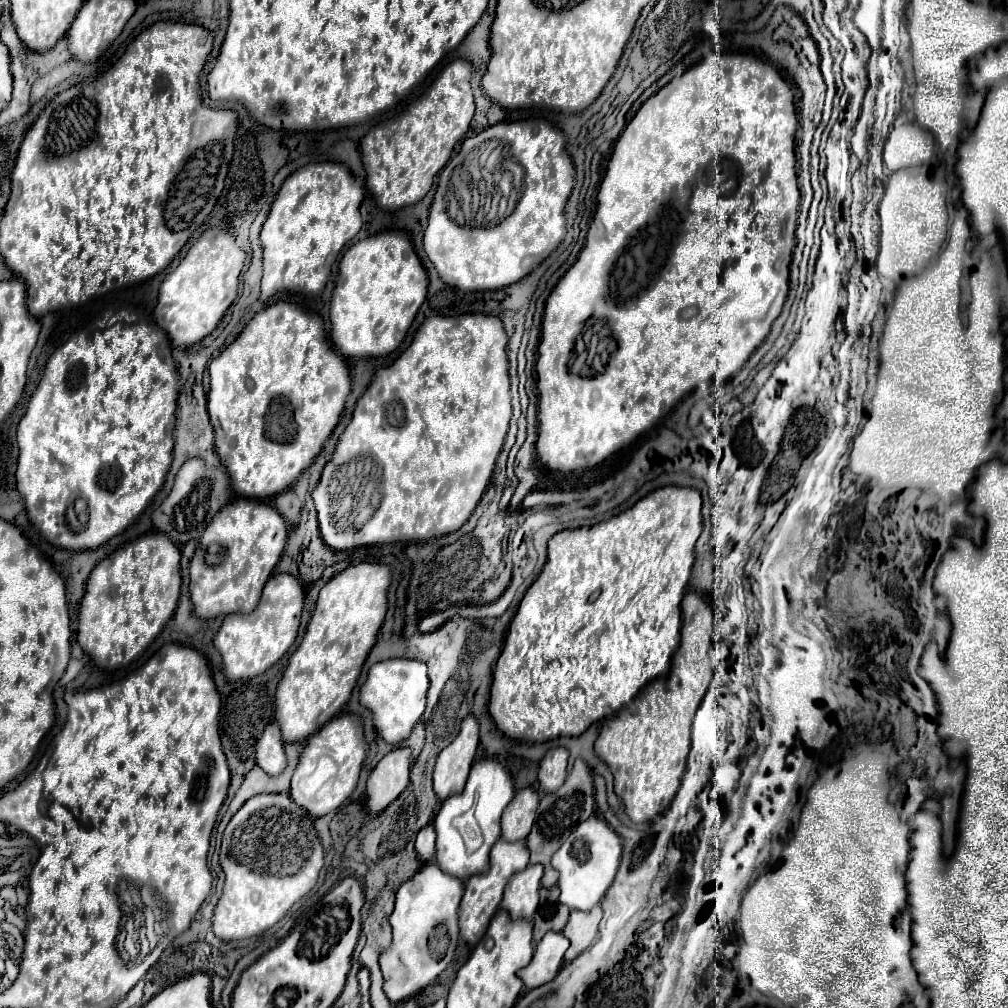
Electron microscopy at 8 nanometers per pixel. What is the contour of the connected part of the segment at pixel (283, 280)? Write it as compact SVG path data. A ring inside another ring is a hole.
M319 162L295 170L281 186L261 230L263 280L261 298L281 290L321 292L331 264L343 246L361 230L359 206L363 188L345 164Z

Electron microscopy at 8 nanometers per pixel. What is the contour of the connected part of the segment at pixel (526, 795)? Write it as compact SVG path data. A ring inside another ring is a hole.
M531 788L519 790L501 816L501 838L509 840L509 842L527 838L527 834L535 822L537 806L539 806L537 792L533 792Z

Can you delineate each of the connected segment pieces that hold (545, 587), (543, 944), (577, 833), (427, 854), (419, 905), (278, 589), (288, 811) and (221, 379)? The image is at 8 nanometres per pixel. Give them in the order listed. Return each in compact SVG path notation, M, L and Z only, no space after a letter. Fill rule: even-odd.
M665 486L643 500L639 500L633 508L625 510L623 514L599 522L591 528L575 528L575 530L563 530L555 534L547 544L547 562L539 574L539 578L533 582L533 586L523 596L519 610L509 626L503 652L495 664L493 682L491 682L491 698L489 698L489 714L495 718L497 728L507 734L509 738L527 740L527 742L545 742L557 736L579 736L583 734L593 722L601 720L609 712L617 712L621 706L625 706L637 692L649 684L649 680L655 680L657 676L663 676L669 670L671 656L677 650L679 644L679 630L681 630L681 600L683 592L691 574L693 566L693 546L701 534L701 494L695 488L685 486Z
M547 932L537 944L533 960L521 970L521 980L527 990L539 988L551 982L563 962L563 954L569 948L569 940L559 932Z
M591 816L579 824L551 858L551 866L559 872L557 886L561 890L561 904L581 912L589 912L593 906L597 906L617 874L619 860L621 838L617 832L613 832L613 828L609 828L609 824L605 824L605 820L601 820L601 816Z
M427 824L419 830L415 840L415 850L423 862L427 862L435 854L435 828L433 824Z
M431 862L425 864L411 880L407 880L395 896L395 910L389 918L393 926L391 946L381 954L381 972L385 978L385 994L391 1002L401 1002L415 996L431 984L453 960L459 942L459 902L463 896L463 882L441 872Z
M275 574L263 588L263 596L255 612L225 616L217 636L215 648L223 656L225 676L229 680L253 678L269 670L293 646L301 622L305 592L299 580L291 574Z
M261 794L253 796L253 800L247 800L227 824L219 860L225 872L225 886L213 912L213 932L217 938L231 942L265 932L267 928L277 924L289 912L289 908L315 886L323 868L323 846L313 828L313 818L287 794Z
M275 302L273 306L267 306L265 310L257 312L249 324L243 328L243 332L235 338L233 344L229 344L221 356L217 360L211 362L209 366L209 378L211 378L211 388L209 388L209 394L207 394L207 412L209 412L209 418L211 418L211 424L213 424L213 432L215 432L215 448L217 448L217 454L225 466L225 470L229 472L231 476L231 486L233 490L239 494L239 496L245 496L245 498L267 498L267 496L275 496L279 492L283 492L285 488L289 488L295 478L313 462L313 458L321 452L325 440L331 436L333 428L337 426L339 422L339 416L343 412L343 406L345 406L345 400L351 392L351 378L349 378L349 370L347 370L347 364L345 360L333 350L333 346L329 344L327 336L325 336L325 330L323 330L323 322L317 314L313 312L307 312L303 308L299 308L297 304L291 304L291 302Z

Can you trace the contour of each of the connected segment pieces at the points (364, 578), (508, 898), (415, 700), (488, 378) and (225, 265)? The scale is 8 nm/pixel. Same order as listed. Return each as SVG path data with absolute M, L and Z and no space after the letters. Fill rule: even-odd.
M361 562L351 566L337 576L333 576L319 592L317 606L313 610L311 622L307 624L307 632L297 652L289 658L289 666L283 672L283 678L275 692L275 720L281 726L285 742L303 742L313 732L317 732L323 724L327 724L349 700L361 668L371 652L377 632L385 620L387 612L387 590L391 586L391 568L385 564L369 564Z
M531 864L525 870L513 874L505 886L501 908L509 912L511 920L527 918L531 920L539 904L539 886L541 886L543 866Z
M389 658L371 666L367 680L361 688L361 704L373 712L379 736L389 744L397 744L409 738L413 726L423 716L427 690L429 690L429 678L427 678L427 666L423 662Z
M431 316L421 324L411 346L391 366L375 372L313 492L319 530L327 546L347 550L367 544L431 540L459 530L469 520L509 430L507 342L497 316Z
M209 228L201 234L199 240L195 240L191 244L191 248L187 250L181 264L163 280L163 284L159 288L157 306L153 310L155 322L159 324L159 328L163 328L169 334L173 344L191 346L191 344L199 342L201 338L205 338L207 334L211 334L217 328L225 310L233 304L233 300L237 296L239 274L243 270L243 264L245 264L245 250L237 244L235 236L225 228Z

